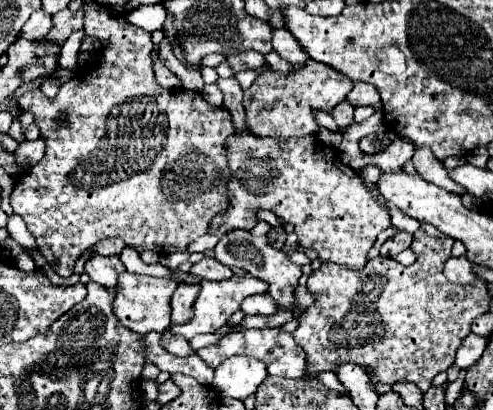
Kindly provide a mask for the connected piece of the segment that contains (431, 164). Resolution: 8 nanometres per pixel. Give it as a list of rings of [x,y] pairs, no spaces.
[[[428,147],[416,149],[416,153],[412,157],[412,163],[414,163],[414,167],[416,167],[416,171],[420,173],[422,179],[426,179],[426,181],[430,181],[438,187],[444,187],[448,191],[454,191],[458,195],[464,195],[464,189],[460,189],[460,185],[456,185],[450,179],[450,175],[448,175],[446,167],[442,165],[442,161],[436,159]]]

